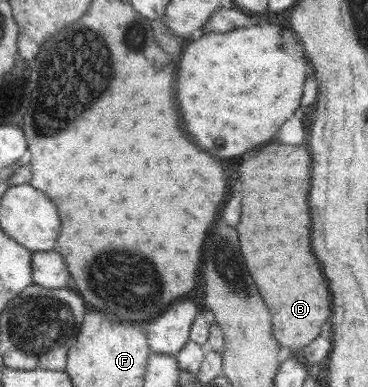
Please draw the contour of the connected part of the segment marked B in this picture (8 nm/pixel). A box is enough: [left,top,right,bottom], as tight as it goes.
[237,144,331,352]

